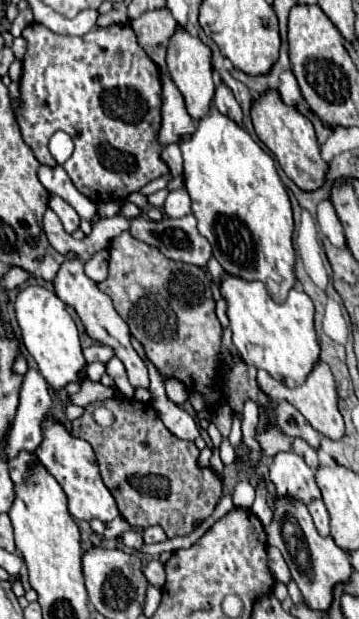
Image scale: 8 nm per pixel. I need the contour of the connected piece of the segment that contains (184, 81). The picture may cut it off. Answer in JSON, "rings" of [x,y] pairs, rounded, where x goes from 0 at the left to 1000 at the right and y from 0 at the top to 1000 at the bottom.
{"rings":[[[493,42],[487,55],[476,58],[471,74],[465,74],[465,110],[471,110],[482,132],[493,136],[493,142],[504,145],[504,152],[515,158],[526,184],[543,194],[565,191],[577,184],[582,168],[599,152],[599,136],[588,126],[588,81],[582,81],[582,74],[571,74],[549,58],[532,58],[510,42]]]}

